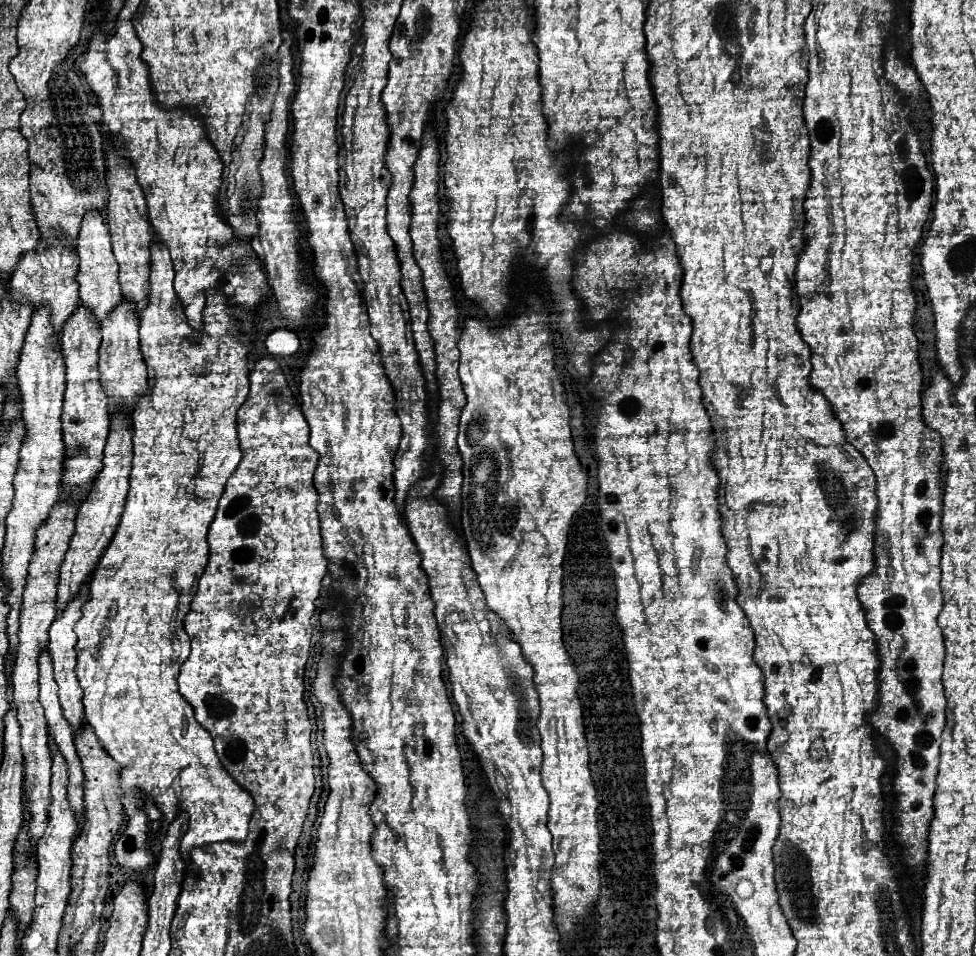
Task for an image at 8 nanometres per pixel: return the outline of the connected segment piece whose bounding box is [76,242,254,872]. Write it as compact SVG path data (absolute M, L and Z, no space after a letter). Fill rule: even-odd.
M154 242L152 244L152 262L150 262L150 294L148 294L148 306L142 312L140 318L140 350L144 356L144 362L148 366L148 390L146 394L138 400L136 410L132 414L132 444L134 444L134 460L132 460L132 472L130 472L130 492L128 492L128 500L126 500L126 510L122 514L122 520L114 532L114 538L110 542L110 546L106 548L104 556L100 558L98 566L92 572L90 578L90 598L82 604L82 618L76 622L76 636L78 636L78 644L76 644L76 674L78 674L78 682L80 688L84 690L84 712L86 712L86 722L94 728L96 738L100 740L100 744L104 746L104 750L118 762L122 764L120 770L120 786L122 786L122 806L124 806L124 814L128 816L128 824L126 830L120 834L116 846L114 846L114 856L116 856L116 868L120 872L142 872L144 868L150 868L158 862L160 852L162 852L162 842L166 838L168 826L172 824L172 820L178 816L178 812L186 812L188 814L188 832L180 842L180 858L184 864L190 864L190 852L202 844L212 844L212 842L244 842L246 834L248 834L248 822L252 818L252 810L254 810L254 802L248 794L248 790L242 790L242 786L222 768L216 750L212 746L212 736L196 722L194 718L194 710L192 706L186 702L186 698L178 692L176 688L176 678L180 672L180 664L188 658L190 654L190 638L184 632L184 616L190 610L190 602L196 594L196 586L200 576L204 574L204 568L208 564L208 542L206 542L206 534L208 534L208 526L214 520L216 508L218 508L218 500L224 492L226 480L230 478L230 474L236 470L238 462L240 462L240 448L238 448L238 438L236 438L236 412L240 410L240 406L244 404L246 396L248 396L248 344L254 332L254 320L250 316L246 316L240 308L230 308L226 304L226 298L220 290L208 290L208 300L206 300L206 308L204 308L204 328L192 330L186 322L184 316L184 308L178 300L178 296L174 294L174 270L172 270L172 260L168 250L160 244ZM228 310L234 310L236 314L230 316L226 314Z

